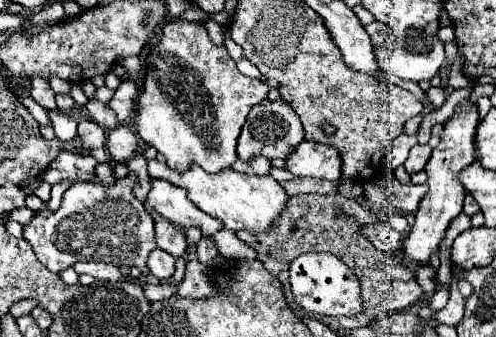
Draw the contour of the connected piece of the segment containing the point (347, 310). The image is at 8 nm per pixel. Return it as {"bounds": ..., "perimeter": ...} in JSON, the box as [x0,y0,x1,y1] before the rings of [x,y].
{"bounds":[289,252,365,318],"perimeter":[[[313,252],[313,254],[297,256],[289,266],[289,280],[291,280],[291,292],[295,302],[309,314],[353,318],[365,312],[357,276],[345,266],[343,260],[339,260],[333,254]]]}

